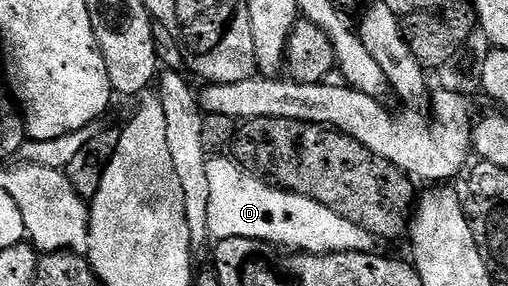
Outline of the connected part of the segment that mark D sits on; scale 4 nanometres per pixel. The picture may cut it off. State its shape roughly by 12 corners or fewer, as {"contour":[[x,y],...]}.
{"contour":[[228,156],[208,158],[208,232],[292,252],[378,240]]}

